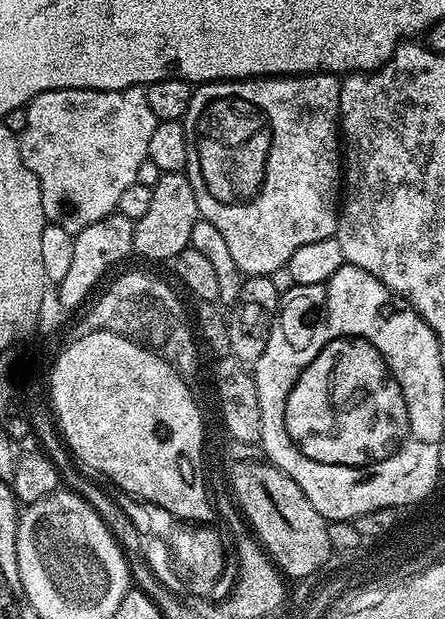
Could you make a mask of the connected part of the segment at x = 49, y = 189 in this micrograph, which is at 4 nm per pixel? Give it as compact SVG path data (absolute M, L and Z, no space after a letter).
M124 87L121 91L55 89L35 96L26 106L27 129L19 136L21 156L35 173L43 193L43 209L48 222L58 223L74 233L117 211L117 202L127 185L138 182L141 166L146 166L151 133L159 122L147 105L145 87Z

